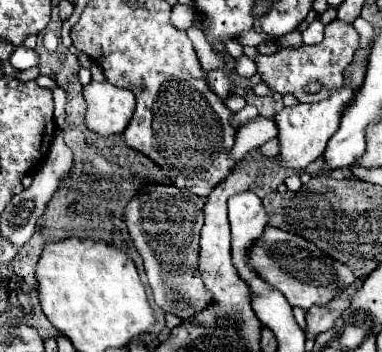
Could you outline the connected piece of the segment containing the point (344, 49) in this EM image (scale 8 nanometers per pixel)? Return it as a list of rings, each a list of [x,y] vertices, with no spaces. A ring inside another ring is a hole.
[[[333,21],[331,25],[325,27],[325,39],[319,45],[311,45],[311,47],[299,47],[299,49],[279,49],[271,55],[257,55],[255,63],[257,63],[257,71],[263,79],[263,83],[267,83],[271,89],[279,91],[279,93],[293,93],[301,103],[315,103],[321,99],[327,99],[333,91],[341,89],[343,85],[343,69],[351,63],[353,53],[357,49],[357,31],[353,29],[353,25],[347,25],[343,21]],[[309,79],[317,79],[323,83],[323,91],[317,95],[309,95],[305,93],[305,85],[309,83]]]

